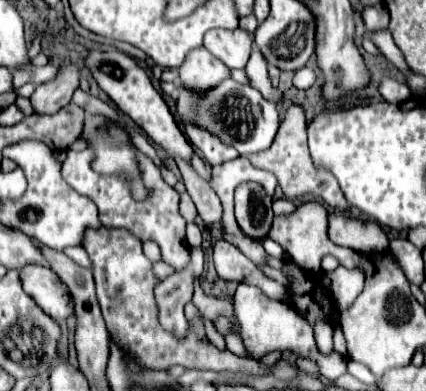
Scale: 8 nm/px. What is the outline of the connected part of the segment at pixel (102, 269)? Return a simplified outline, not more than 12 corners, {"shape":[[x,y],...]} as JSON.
{"shape":[[124,228],[86,230],[112,340],[146,368],[268,374],[158,322],[160,280]]}

